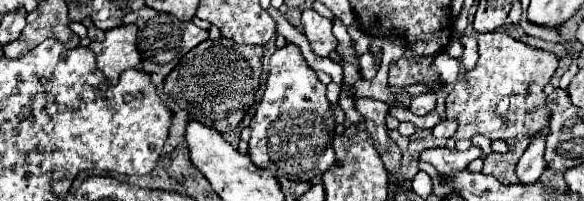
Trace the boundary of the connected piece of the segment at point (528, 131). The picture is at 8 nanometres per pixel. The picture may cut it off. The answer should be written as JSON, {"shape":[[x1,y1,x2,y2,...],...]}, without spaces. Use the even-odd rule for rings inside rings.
{"shape":[[504,32,480,34,478,44,480,58,476,68,460,76,446,98,446,118,458,122,456,140,466,140,476,134,484,134,490,140,504,140,510,150,506,154,488,154,482,172,496,176,502,184,516,184,520,182,516,176,518,158,528,148,528,140,548,124,544,86,556,72,558,58,550,52,530,48]]}

